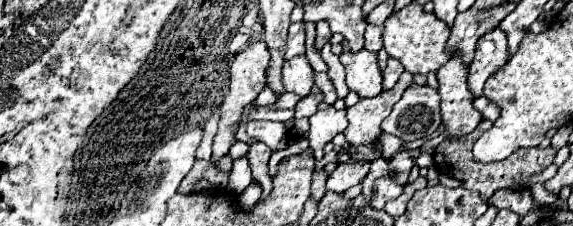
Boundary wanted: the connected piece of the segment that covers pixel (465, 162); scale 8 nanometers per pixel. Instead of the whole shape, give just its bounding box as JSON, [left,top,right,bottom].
[434,120,556,200]

